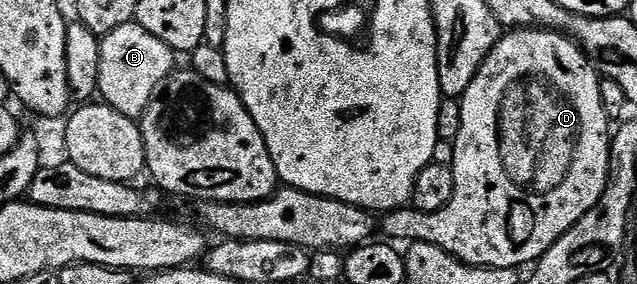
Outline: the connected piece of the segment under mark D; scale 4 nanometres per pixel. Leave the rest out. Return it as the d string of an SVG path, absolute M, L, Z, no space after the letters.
M515 28L510 32L504 33L498 44L492 48L491 54L481 64L481 68L477 72L477 76L469 84L469 88L463 93L463 97L459 102L460 106L460 134L455 138L455 159L451 164L451 171L453 172L453 180L455 181L455 187L453 188L453 196L449 200L449 204L445 208L441 208L437 212L421 212L414 208L404 208L394 211L390 215L391 218L391 230L399 238L404 238L404 243L410 244L412 242L424 242L425 244L433 244L437 248L441 248L445 252L449 252L454 258L460 258L462 262L467 262L470 266L488 266L489 268L524 268L523 266L530 267L532 264L538 263L543 254L549 247L552 246L561 236L565 236L565 232L569 232L569 228L573 228L573 224L577 224L577 220L581 220L581 216L585 216L593 207L603 199L603 193L607 190L607 183L611 181L611 140L613 137L613 123L610 118L607 117L605 108L601 104L601 88L599 83L601 81L601 75L594 66L591 65L591 61L587 59L587 53L583 51L582 46L575 41L574 38L568 36L566 33L560 32L555 28Z

